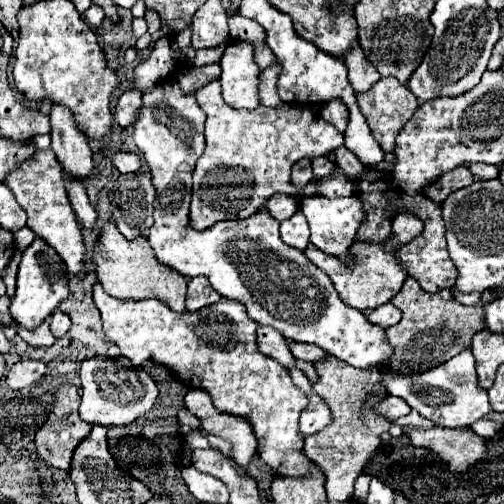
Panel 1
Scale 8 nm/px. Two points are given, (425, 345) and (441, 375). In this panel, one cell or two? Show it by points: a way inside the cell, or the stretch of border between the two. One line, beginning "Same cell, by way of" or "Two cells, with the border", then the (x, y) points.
Two cells, with the border (396, 375), (411, 376), (427, 372), (436, 368), (436, 366), (441, 366), (444, 362), (448, 362), (448, 360), (454, 358), (462, 350), (471, 349)

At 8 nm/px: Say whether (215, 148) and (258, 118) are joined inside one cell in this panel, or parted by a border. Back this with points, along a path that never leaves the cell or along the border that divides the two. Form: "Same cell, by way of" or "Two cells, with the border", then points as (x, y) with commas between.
Same cell, by way of (235, 129)

